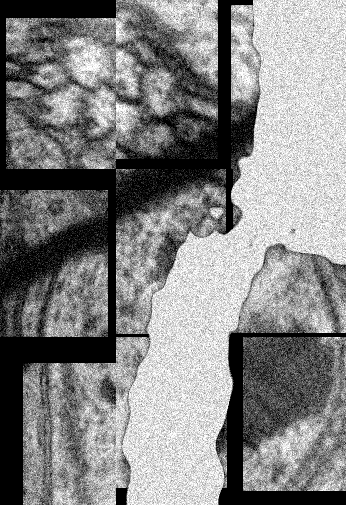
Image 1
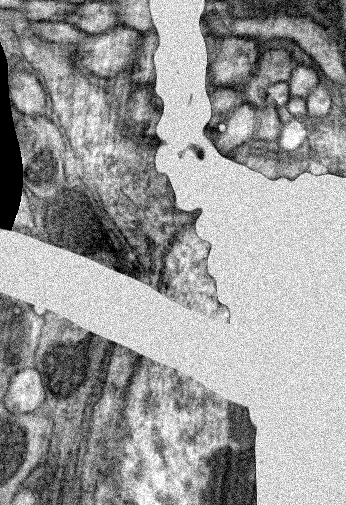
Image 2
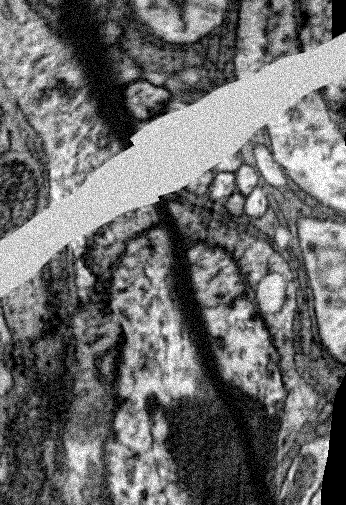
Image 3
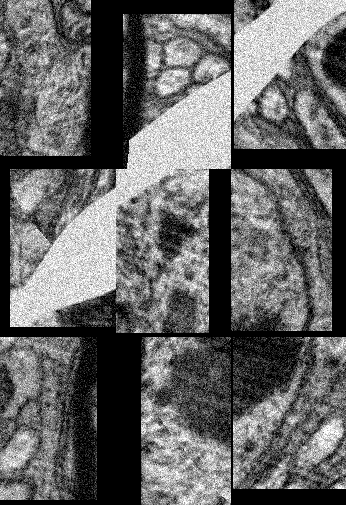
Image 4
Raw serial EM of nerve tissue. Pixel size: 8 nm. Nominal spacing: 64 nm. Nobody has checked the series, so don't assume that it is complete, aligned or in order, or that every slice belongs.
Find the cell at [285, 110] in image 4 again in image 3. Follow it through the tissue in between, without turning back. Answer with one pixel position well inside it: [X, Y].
[257, 203]

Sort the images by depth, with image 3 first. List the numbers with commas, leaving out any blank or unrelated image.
3, 2, 1, 4

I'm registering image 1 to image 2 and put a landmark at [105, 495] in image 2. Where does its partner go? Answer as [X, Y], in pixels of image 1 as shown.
[75, 473]

